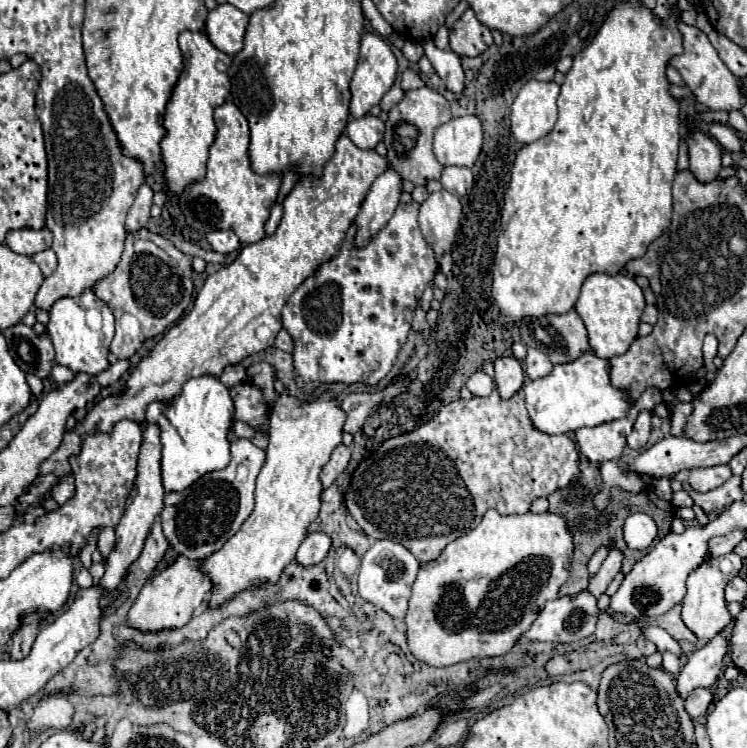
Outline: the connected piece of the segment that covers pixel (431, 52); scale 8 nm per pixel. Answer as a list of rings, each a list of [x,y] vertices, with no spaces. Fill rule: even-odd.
[[[431,38],[421,40],[421,46],[425,50],[425,56],[429,58],[429,62],[433,64],[435,72],[439,74],[441,80],[445,80],[447,90],[459,94],[463,92],[463,68],[461,68],[461,58],[455,52],[447,52],[447,50],[439,50],[435,48],[435,44]]]

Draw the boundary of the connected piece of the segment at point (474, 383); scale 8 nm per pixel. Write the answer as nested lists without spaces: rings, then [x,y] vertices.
[[[475,372],[469,380],[467,380],[467,388],[475,394],[475,396],[489,396],[495,388],[495,382],[485,374],[485,372]]]

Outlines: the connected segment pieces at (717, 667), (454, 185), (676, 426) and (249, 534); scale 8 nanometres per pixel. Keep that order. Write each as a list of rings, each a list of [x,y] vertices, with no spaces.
[[[719,634],[715,640],[701,644],[693,654],[689,654],[687,664],[677,676],[677,694],[687,698],[695,688],[713,688],[723,670],[723,656],[727,650],[725,636]]]
[[[445,166],[441,174],[441,184],[445,190],[455,192],[457,196],[465,196],[473,188],[473,174],[469,168]]]
[[[694,394],[692,397],[692,401],[687,403],[679,403],[677,407],[671,406],[671,428],[669,430],[670,436],[679,437],[682,435],[683,426],[686,422],[687,416],[692,412],[693,400],[697,400],[699,398],[699,394]]]
[[[283,390],[271,410],[267,460],[257,476],[255,510],[243,522],[241,530],[225,546],[205,560],[205,574],[213,580],[209,606],[219,606],[227,598],[257,582],[277,582],[283,568],[295,558],[307,526],[319,512],[323,492],[319,474],[329,462],[331,452],[341,444],[345,410],[337,398],[323,392],[315,400],[299,400]]]

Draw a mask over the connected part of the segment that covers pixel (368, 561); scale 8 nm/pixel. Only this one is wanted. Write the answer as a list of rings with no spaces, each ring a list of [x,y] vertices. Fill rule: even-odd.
[[[377,540],[361,560],[359,570],[359,594],[363,600],[375,604],[395,618],[403,618],[407,612],[407,602],[411,596],[411,586],[419,570],[417,558],[405,550],[401,544],[391,540]]]

